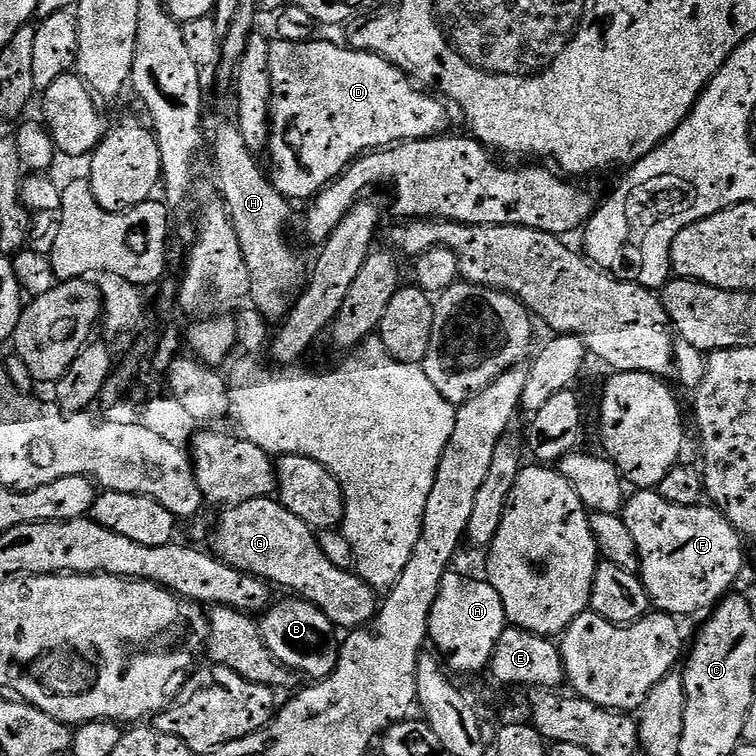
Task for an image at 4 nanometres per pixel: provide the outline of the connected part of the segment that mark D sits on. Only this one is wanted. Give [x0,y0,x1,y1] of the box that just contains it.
[270,38,452,202]

